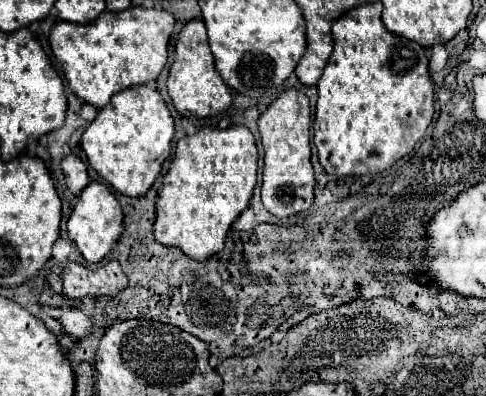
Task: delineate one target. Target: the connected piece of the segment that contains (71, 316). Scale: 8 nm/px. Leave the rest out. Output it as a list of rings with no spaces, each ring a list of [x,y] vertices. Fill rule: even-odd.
[[[66,310],[64,314],[62,314],[62,318],[60,318],[60,322],[62,322],[62,326],[64,326],[64,330],[70,334],[70,336],[74,336],[74,338],[84,338],[84,336],[88,336],[90,332],[92,332],[92,320],[86,316],[86,314],[82,314],[80,310]]]

